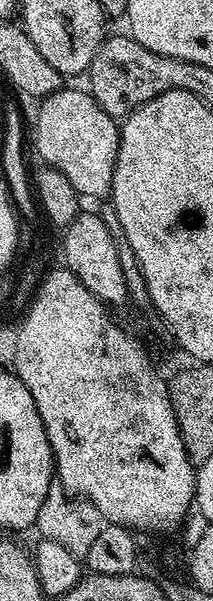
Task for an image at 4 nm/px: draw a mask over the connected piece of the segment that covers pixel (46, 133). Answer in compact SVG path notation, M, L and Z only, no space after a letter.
M62 89L53 95L46 95L40 100L37 111L37 120L31 123L31 143L37 146L37 155L40 162L46 167L59 169L71 185L75 185L77 194L82 197L90 195L93 199L101 199L110 194L113 190L113 174L115 173L115 161L117 160L117 150L121 133L118 120L114 119L104 109L99 106L88 90L68 91Z

